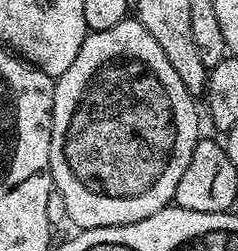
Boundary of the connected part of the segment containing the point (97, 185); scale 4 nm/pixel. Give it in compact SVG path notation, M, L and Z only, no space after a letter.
M128 19L117 23L117 27L109 27L109 31L88 32L87 38L81 43L81 51L77 51L77 59L73 59L73 67L69 67L69 71L65 71L65 75L61 75L55 82L55 98L53 99L53 111L51 112L51 142L49 143L51 180L53 182L54 192L59 193L65 201L67 221L70 224L79 225L75 227L78 227L80 230L96 229L97 227L113 227L114 225L128 225L129 223L137 223L141 219L149 219L149 215L168 208L174 202L177 182L181 180L181 174L185 172L185 167L189 164L189 155L193 155L193 147L201 140L201 132L199 133L199 113L195 110L195 101L196 98L187 90L185 83L181 83L177 71L173 71L173 67L170 65L165 51L161 51L160 45L157 44L157 39L153 39L153 35L149 35L149 31L145 31L145 27L137 19Z

